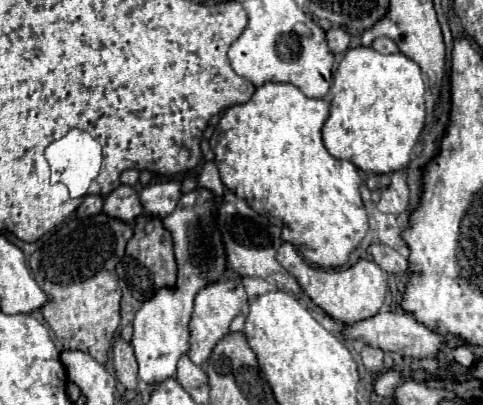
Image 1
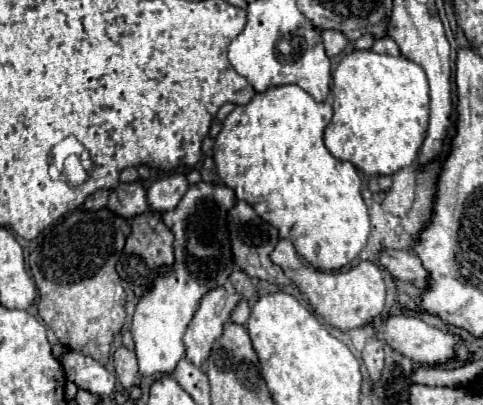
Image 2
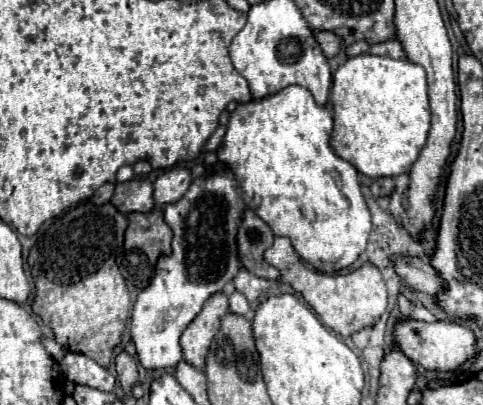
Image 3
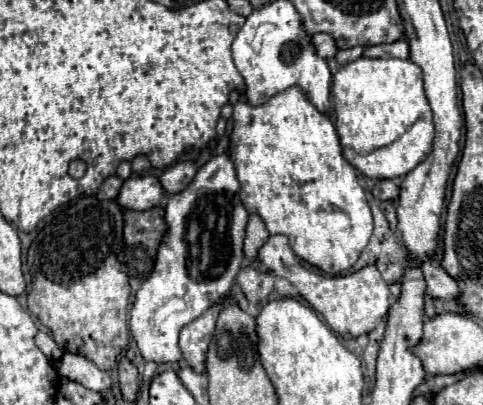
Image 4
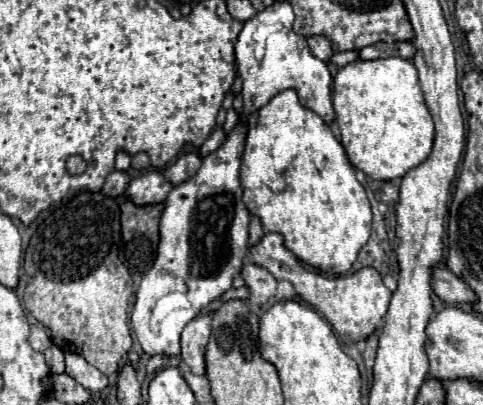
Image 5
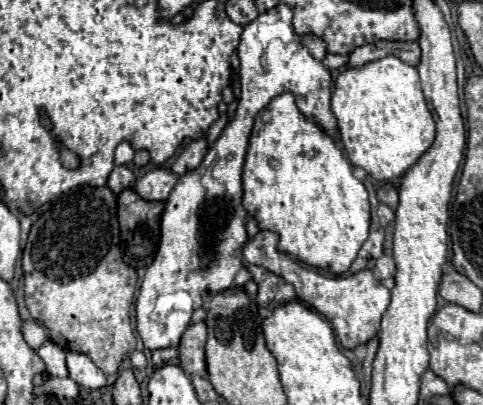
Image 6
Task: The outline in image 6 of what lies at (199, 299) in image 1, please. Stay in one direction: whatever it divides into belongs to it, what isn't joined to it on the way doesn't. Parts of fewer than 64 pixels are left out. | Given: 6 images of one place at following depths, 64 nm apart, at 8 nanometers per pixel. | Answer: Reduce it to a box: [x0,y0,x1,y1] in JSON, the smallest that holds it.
[180,322,208,378]

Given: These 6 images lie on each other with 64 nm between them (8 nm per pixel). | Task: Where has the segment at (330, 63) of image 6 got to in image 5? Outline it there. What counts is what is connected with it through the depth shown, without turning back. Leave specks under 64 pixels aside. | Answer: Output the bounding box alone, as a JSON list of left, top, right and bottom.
[330,50,358,68]

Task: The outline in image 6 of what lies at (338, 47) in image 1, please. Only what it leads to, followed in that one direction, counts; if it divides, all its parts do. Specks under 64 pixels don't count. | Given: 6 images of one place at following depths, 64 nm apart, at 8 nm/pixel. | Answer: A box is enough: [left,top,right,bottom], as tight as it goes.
[302,34,326,60]

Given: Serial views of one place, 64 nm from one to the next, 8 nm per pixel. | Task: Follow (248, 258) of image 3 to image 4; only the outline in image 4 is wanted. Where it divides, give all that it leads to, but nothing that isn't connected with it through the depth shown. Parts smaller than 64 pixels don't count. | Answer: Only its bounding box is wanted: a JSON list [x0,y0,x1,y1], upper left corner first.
[244,214,268,270]

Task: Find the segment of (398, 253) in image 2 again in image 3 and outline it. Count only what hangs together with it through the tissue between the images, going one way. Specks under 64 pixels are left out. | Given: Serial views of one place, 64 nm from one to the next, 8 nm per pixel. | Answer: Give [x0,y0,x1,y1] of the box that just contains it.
[392,256,446,296]

